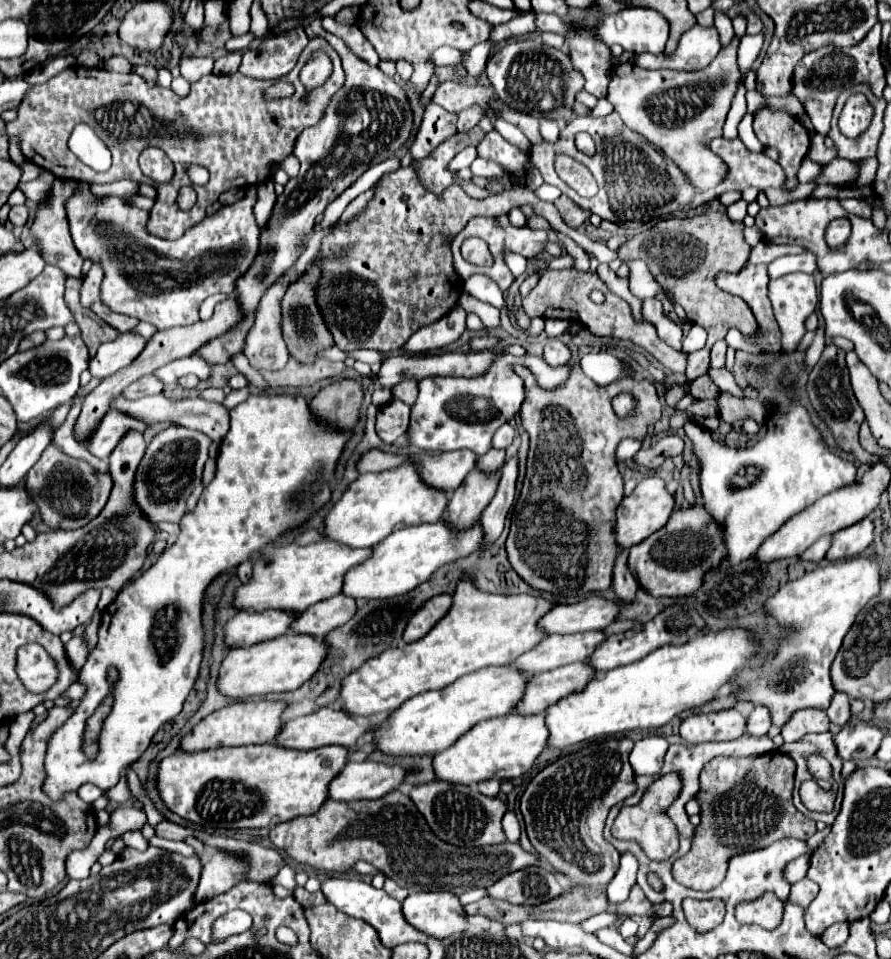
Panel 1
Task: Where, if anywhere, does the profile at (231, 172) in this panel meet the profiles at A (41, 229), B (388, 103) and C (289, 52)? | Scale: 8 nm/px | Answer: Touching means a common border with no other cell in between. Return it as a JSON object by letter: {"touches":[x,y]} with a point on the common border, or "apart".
{"A":{"touches":[68,179]},"B":{"touches":[325,109]},"C":{"touches":[297,60]}}

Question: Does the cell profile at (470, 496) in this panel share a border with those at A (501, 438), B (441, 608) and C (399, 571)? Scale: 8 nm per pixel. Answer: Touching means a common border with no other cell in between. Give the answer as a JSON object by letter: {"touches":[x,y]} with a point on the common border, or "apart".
{"A":"apart","B":"apart","C":{"touches":[456,528]}}

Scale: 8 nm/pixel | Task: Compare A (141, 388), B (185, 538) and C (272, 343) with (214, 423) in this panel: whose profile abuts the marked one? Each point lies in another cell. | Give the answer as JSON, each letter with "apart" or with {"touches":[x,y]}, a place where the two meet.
{"A":{"touches":[140,397]},"B":{"touches":[229,426]},"C":"apart"}

